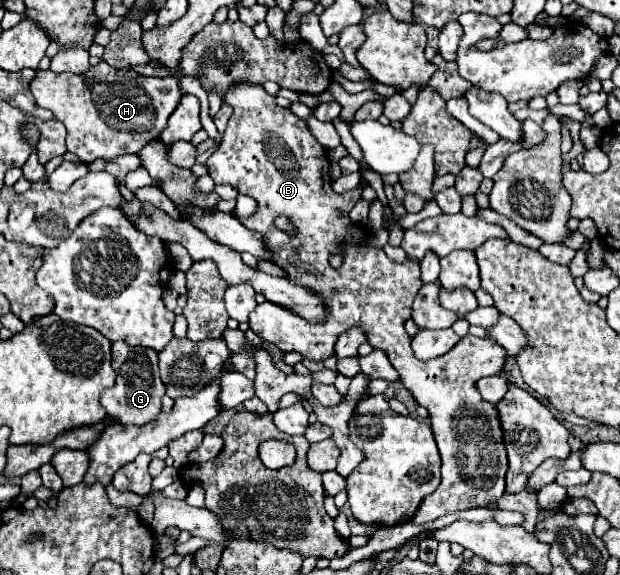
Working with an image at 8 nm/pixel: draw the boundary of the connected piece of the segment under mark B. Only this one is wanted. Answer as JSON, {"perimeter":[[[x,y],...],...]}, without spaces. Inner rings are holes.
{"perimeter":[[[237,84],[233,92],[229,92],[225,102],[233,106],[233,116],[227,122],[227,130],[223,132],[223,140],[219,148],[207,160],[209,176],[217,184],[231,184],[233,188],[239,190],[239,194],[249,194],[251,198],[257,200],[257,214],[247,218],[245,226],[263,236],[265,248],[271,252],[273,264],[283,268],[287,278],[293,284],[299,284],[307,290],[317,292],[325,304],[325,320],[311,324],[309,320],[301,318],[289,308],[283,308],[275,302],[263,302],[249,316],[251,330],[263,340],[273,342],[283,352],[295,350],[303,358],[317,362],[317,360],[327,360],[329,356],[333,356],[333,344],[341,332],[349,328],[361,328],[367,336],[367,342],[373,348],[387,352],[393,368],[399,372],[399,380],[415,396],[415,400],[429,410],[433,436],[437,440],[439,454],[443,460],[439,488],[431,496],[427,496],[427,500],[423,500],[423,504],[419,506],[419,512],[413,516],[411,522],[417,526],[423,526],[445,514],[493,506],[505,494],[507,454],[503,448],[503,432],[499,428],[495,404],[489,404],[481,398],[481,394],[475,388],[475,382],[483,376],[499,374],[505,364],[507,350],[501,348],[493,338],[475,338],[467,334],[445,356],[439,356],[437,360],[427,360],[427,362],[417,360],[411,350],[411,336],[405,332],[405,322],[411,316],[411,304],[423,284],[419,278],[419,264],[411,260],[403,264],[391,262],[381,248],[369,246],[368,231],[361,225],[351,222],[349,210],[361,198],[359,196],[361,186],[343,194],[337,194],[331,188],[327,150],[311,134],[307,122],[297,118],[289,108],[277,106],[275,98],[269,96],[263,90],[263,86]],[[281,214],[285,214],[289,222],[295,226],[295,234],[287,234],[275,226],[275,220]],[[339,250],[343,252],[343,264],[339,268],[333,268],[331,256]]]}

